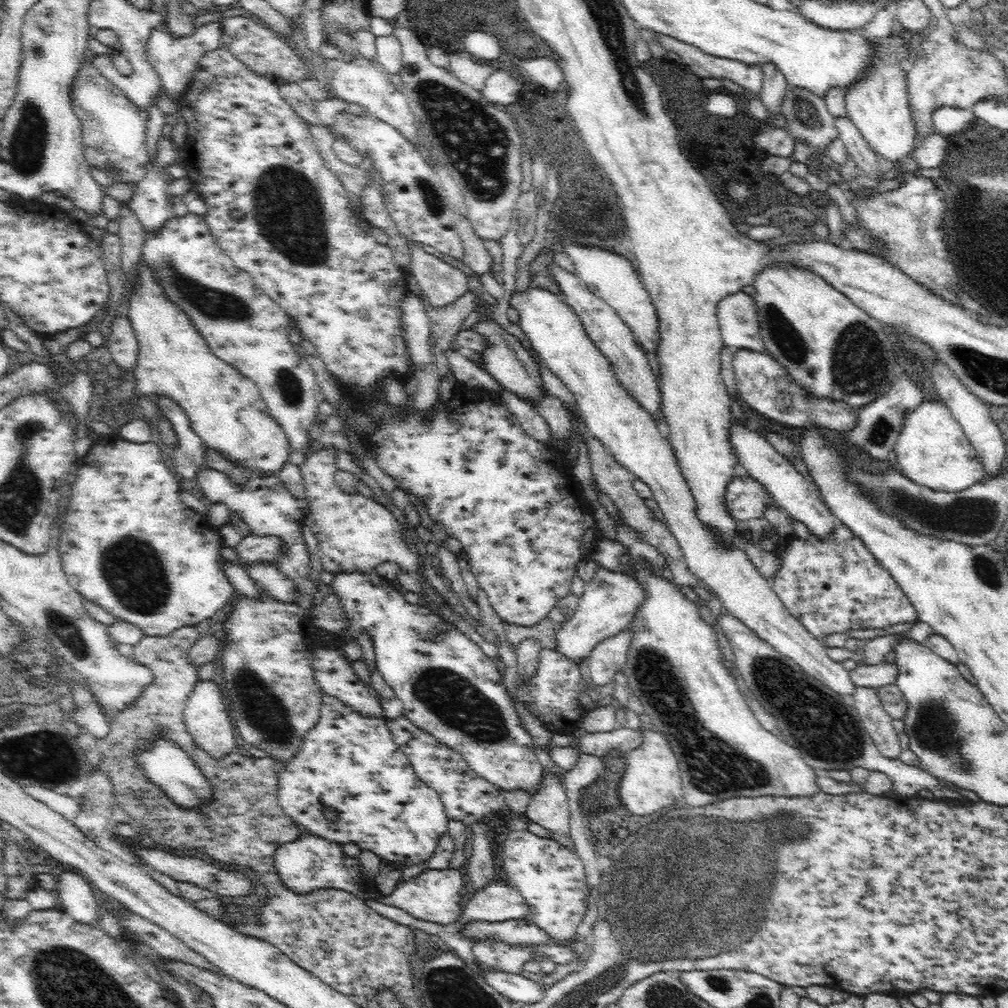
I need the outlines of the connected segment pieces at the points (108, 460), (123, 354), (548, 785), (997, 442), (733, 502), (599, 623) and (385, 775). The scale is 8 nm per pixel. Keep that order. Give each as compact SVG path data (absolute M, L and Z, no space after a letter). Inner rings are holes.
M119 436L116 440L102 440L84 458L84 464L78 472L78 478L76 478L74 486L69 489L72 491L72 496L70 496L70 504L68 504L68 510L66 510L66 520L62 520L58 529L57 550L63 572L74 590L79 591L86 600L91 600L94 604L102 607L116 620L135 624L144 635L148 636L168 636L178 628L200 624L200 622L213 617L218 610L225 607L230 598L234 596L235 591L234 585L228 581L224 570L225 560L223 554L220 553L224 544L218 529L210 524L204 514L188 507L180 499L182 489L178 482L179 477L171 467L168 454L162 454L162 450L156 446L156 441L126 442Z
M116 317L112 321L111 333L106 342L114 363L133 373L136 370L136 361L139 360L140 347L128 317Z
M544 768L542 784L538 792L529 794L526 807L526 816L531 822L547 828L552 839L576 852L570 835L570 810L562 781L546 773Z
M942 361L932 364L929 370L929 377L935 387L935 398L941 400L950 409L952 416L960 423L968 441L974 446L978 459L984 465L987 478L996 477L998 470L1002 468L1004 456L1006 456L1006 443L1002 437L1000 424L990 417L990 408L978 398L967 386L958 380L958 377L951 371L951 368Z
M741 473L734 480L730 480L723 489L721 498L725 510L736 520L750 520L750 518L764 517L764 508L773 506L778 510L776 502L773 502L768 491L764 490L756 479Z
M598 568L598 576L590 584L586 584L586 592L580 596L576 614L564 624L560 624L560 630L556 632L557 654L564 655L569 662L580 664L580 660L590 656L592 648L598 642L620 634L621 630L632 622L632 614L641 609L646 599L645 586L639 581L624 576L623 573Z
M322 692L316 726L304 734L300 750L286 762L282 772L276 772L276 778L276 800L300 828L341 845L353 842L362 851L371 850L390 863L410 866L425 862L434 854L441 835L448 834L449 818L440 795L426 781L419 779L411 761L395 743L386 719L354 712L332 694ZM322 806L334 808L336 818L326 819Z

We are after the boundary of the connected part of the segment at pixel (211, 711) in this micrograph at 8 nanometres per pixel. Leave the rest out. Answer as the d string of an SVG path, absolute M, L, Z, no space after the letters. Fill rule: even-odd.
M194 682L192 690L184 702L184 724L195 743L210 755L224 753L228 749L236 748L236 736L234 726L230 722L230 716L224 706L224 698L214 682Z

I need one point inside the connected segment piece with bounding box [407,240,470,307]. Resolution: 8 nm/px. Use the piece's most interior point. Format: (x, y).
(440, 283)

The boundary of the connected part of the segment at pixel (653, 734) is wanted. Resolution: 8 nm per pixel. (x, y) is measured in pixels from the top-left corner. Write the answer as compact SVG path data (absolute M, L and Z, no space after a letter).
M654 729L644 730L643 740L637 748L630 749L628 754L628 770L620 782L620 796L626 808L632 814L652 814L668 804L678 804L684 801L684 789L681 786L680 767L678 759L668 746L668 739Z

